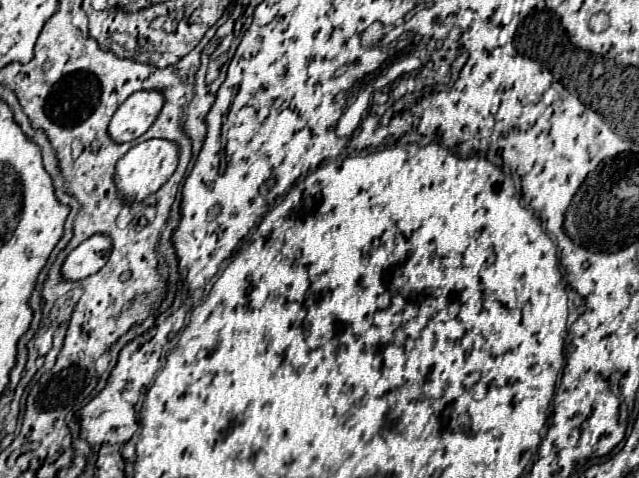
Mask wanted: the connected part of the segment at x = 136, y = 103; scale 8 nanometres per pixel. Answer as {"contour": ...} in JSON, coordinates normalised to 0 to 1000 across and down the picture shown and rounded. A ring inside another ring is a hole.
{"contour":[[[247,190],[207,195],[178,236],[169,282],[178,299],[200,299],[232,274],[257,220],[257,203]]]}

